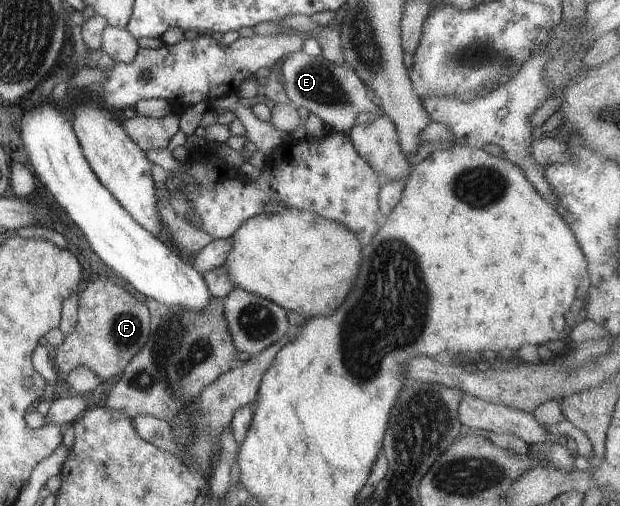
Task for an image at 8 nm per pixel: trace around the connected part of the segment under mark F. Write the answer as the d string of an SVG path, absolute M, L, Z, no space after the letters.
M95 280L87 286L84 282L78 292L75 328L64 335L62 343L56 348L56 370L68 373L81 365L97 375L102 387L107 388L110 378L125 368L149 338L149 315L143 297L126 286L115 284L115 280Z

